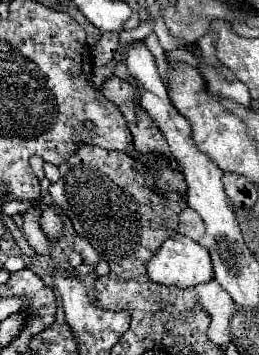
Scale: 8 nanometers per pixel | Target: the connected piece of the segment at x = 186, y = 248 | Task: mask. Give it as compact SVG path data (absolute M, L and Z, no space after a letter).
M175 234L167 238L149 260L147 274L159 284L193 288L213 278L213 266L205 248L183 234Z

